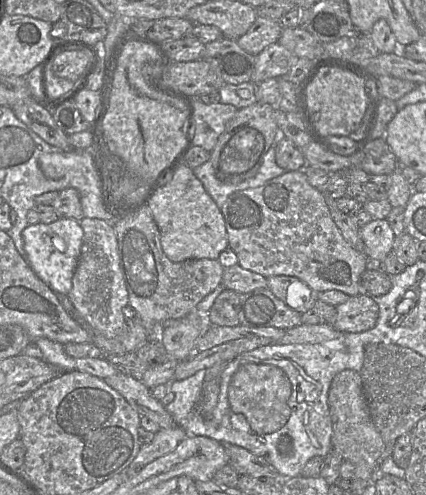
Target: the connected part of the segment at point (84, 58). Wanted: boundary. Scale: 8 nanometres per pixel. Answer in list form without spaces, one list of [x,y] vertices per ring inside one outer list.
[[[72,47],[58,53],[46,66],[46,88],[51,103],[55,104],[76,86],[91,62],[88,49]]]

